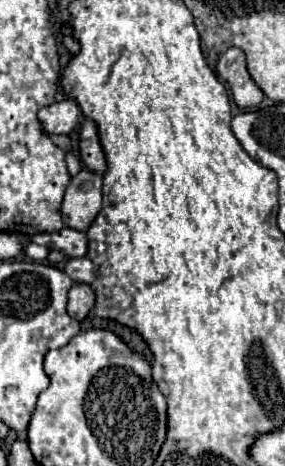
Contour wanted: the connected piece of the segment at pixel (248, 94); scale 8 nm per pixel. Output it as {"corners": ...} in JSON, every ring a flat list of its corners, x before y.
{"corners":[[229,48,219,56,217,62,217,74,229,84,235,104,239,108,251,108,261,104,263,90,253,82,253,78,247,72,245,52,241,48]]}

